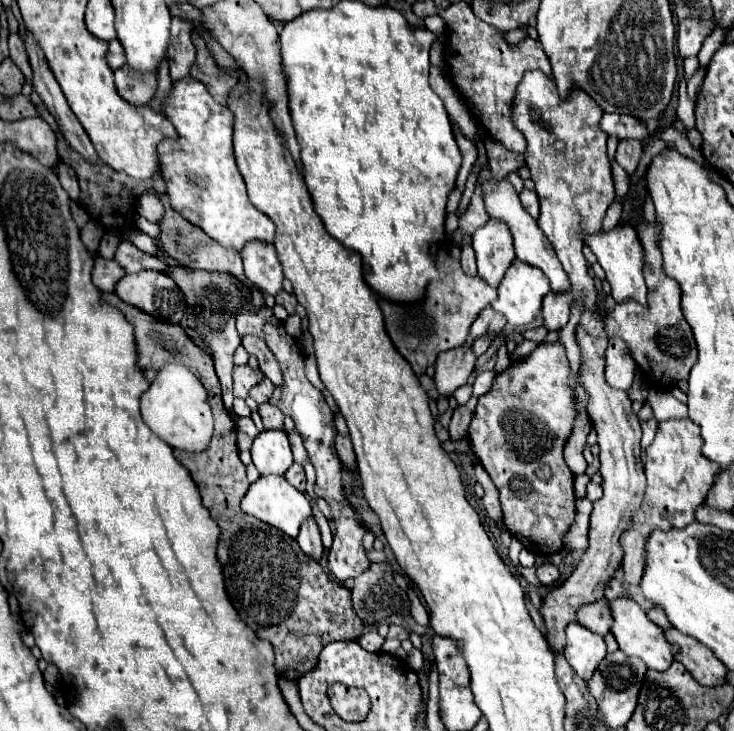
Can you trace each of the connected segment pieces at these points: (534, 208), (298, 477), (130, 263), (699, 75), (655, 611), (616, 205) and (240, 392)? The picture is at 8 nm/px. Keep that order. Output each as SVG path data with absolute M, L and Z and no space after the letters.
M523 190L521 194L519 194L519 198L521 198L521 204L523 204L523 208L537 220L539 218L539 200L537 200L537 194L533 192L533 190Z
M293 462L293 466L285 472L285 478L287 478L287 482L291 482L297 490L305 492L305 472L303 472L303 466L301 466L301 464L295 464L295 462Z
M121 240L119 248L117 248L117 254L115 254L115 260L117 260L127 272L139 272L139 270L147 270L147 268L161 270L161 272L167 270L167 262L165 262L165 260L141 252L141 250L135 248L129 240Z
M697 70L691 78L687 78L685 82L687 82L687 94L689 94L689 98L695 102L695 98L697 98L697 92L699 92L699 88L701 88L701 84L703 84L703 78L705 78L705 70Z
M653 606L653 608L647 612L647 616L649 616L657 626L661 626L663 630L671 628L671 622L667 620L667 616L665 616L665 612L663 612L661 608L655 608L655 606Z
M614 200L606 212L606 216L603 220L602 229L609 231L613 229L621 217L623 209L622 201Z
M248 364L237 366L233 370L233 394L237 398L247 398L249 388L253 388L255 384L259 384L264 377L259 368L254 369Z

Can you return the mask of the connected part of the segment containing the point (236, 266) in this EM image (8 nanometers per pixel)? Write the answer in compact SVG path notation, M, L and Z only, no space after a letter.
M161 196L161 202L165 206L165 218L159 222L161 226L161 238L159 238L159 246L173 258L177 260L181 266L191 268L191 270L205 270L205 272L231 272L243 281L251 289L256 286L249 282L244 275L243 264L241 264L241 256L235 250L227 250L221 244L217 244L215 240L211 240L201 228L193 226L191 222L187 222L183 216L179 216L175 210L171 210L169 206L169 198Z

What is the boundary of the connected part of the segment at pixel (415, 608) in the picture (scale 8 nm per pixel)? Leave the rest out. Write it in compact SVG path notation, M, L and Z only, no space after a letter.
M411 584L408 585L407 595L409 600L411 600L411 616L413 616L421 626L427 626L427 624L429 624L429 614L427 614L427 610L423 608L423 604L421 604L421 600L419 600L417 594L415 594L415 590Z

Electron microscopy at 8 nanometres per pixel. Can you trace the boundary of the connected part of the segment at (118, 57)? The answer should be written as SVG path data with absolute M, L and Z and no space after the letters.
M111 40L109 42L109 52L107 52L107 62L113 70L121 68L125 64L125 52L123 52L123 46L119 44L119 40Z

